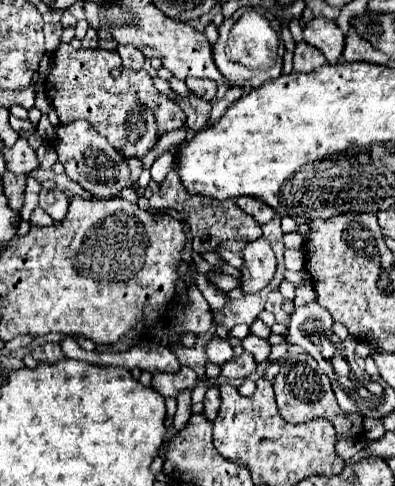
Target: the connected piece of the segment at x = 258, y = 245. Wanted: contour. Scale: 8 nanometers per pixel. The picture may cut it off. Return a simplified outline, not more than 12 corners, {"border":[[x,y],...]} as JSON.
{"border":[[264,237],[244,248],[240,286],[262,290],[276,274],[276,256]]}

